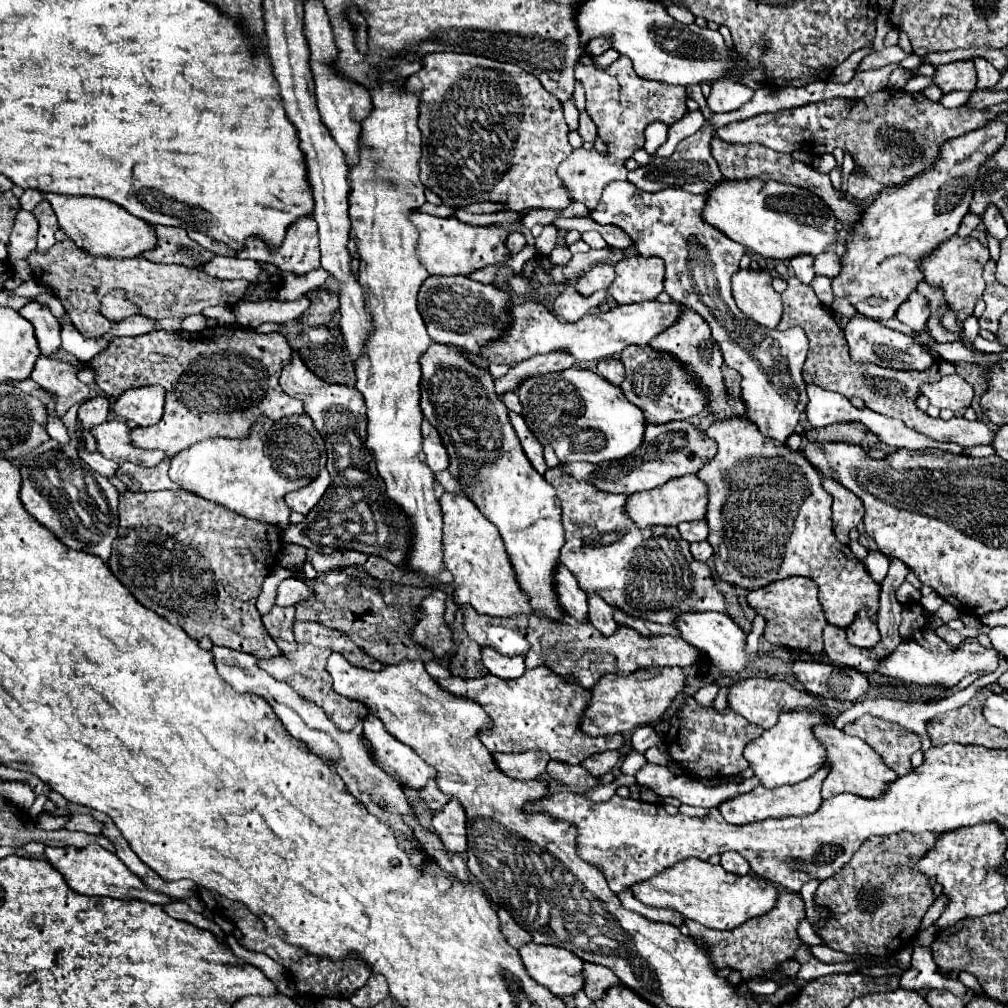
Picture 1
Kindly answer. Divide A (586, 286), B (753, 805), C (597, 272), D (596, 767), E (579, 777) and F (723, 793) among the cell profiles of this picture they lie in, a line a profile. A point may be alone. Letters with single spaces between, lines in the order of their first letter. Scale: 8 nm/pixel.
A C
B
D
E
F

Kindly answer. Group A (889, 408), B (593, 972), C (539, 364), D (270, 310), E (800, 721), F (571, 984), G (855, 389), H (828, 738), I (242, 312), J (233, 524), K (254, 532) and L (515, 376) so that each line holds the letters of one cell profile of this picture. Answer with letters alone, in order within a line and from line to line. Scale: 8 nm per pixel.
A G
B
C L
D I
E
F
H
J K

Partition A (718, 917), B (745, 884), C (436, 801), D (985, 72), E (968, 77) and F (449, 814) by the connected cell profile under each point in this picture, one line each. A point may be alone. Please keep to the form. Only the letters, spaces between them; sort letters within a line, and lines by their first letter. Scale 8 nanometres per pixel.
A B
C
D
E
F

